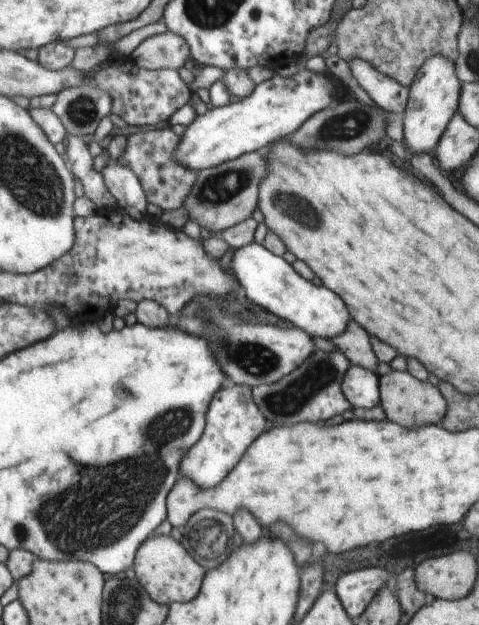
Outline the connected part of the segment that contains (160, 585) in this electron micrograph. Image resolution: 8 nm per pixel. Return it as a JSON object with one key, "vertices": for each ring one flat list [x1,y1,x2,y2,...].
{"vertices":[[151,536,139,547,134,562,135,578,146,589,153,601,169,606,188,603,198,596,206,570,188,554,172,536]]}

